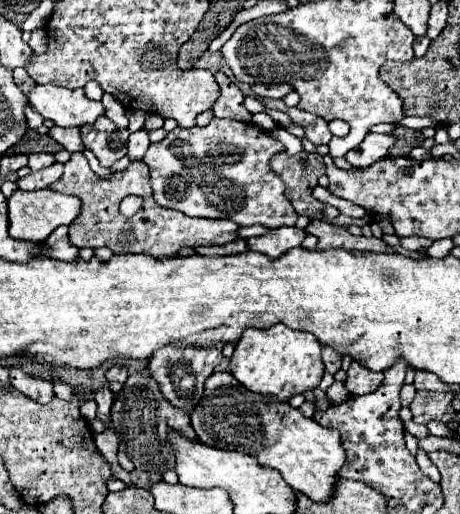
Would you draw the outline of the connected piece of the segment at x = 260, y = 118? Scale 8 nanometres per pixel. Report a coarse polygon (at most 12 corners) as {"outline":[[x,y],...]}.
{"outline":[[256,113],[252,123],[264,131],[276,127],[268,113]]}

